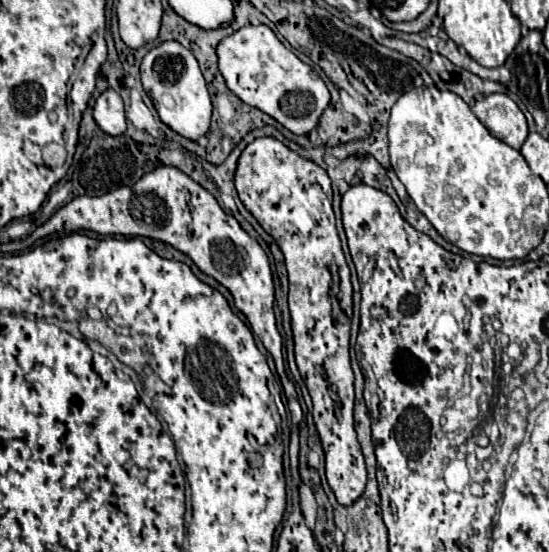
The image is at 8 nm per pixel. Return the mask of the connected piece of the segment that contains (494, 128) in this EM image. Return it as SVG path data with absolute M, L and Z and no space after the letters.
M506 94L480 96L472 106L472 112L492 136L520 150L528 136L528 124L514 100L510 100Z

